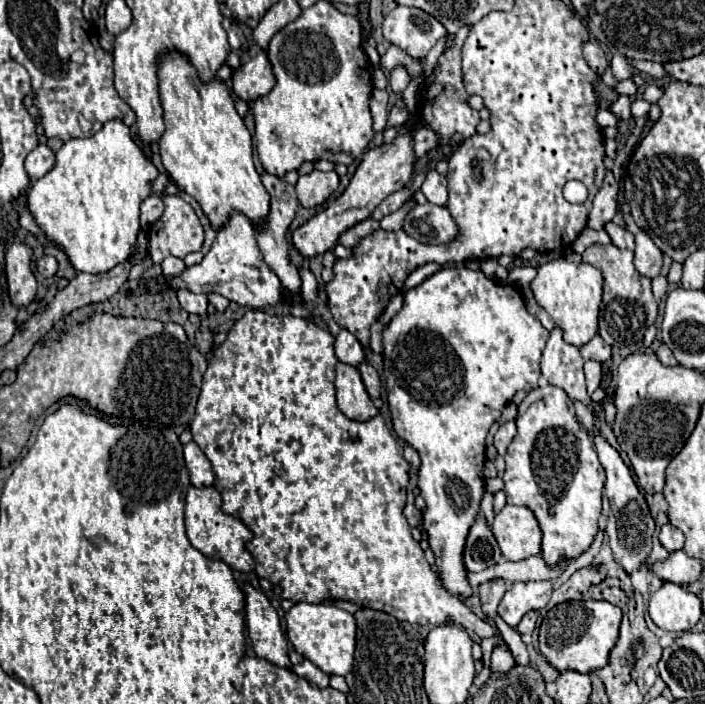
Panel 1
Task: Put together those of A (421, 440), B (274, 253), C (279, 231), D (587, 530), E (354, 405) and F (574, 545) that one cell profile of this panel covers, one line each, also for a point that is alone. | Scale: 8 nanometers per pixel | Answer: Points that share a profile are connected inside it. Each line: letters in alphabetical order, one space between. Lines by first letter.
A
B C
D F
E

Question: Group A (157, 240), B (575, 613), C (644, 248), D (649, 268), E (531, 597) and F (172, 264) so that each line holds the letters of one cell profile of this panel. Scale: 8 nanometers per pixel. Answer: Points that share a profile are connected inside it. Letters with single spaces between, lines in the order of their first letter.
A
B
C D
E
F

